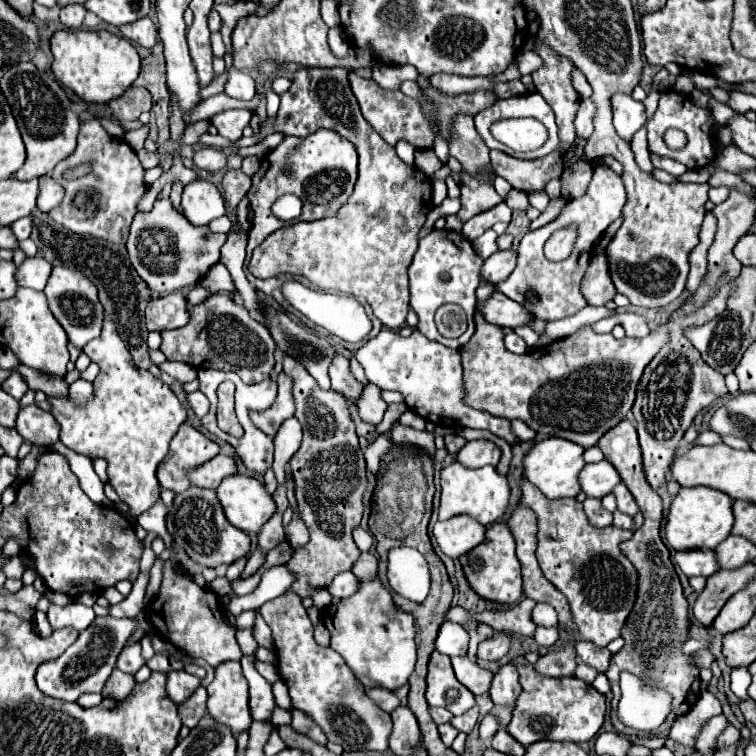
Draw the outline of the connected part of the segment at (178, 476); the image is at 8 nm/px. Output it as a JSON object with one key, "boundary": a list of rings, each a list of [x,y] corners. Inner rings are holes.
{"boundary":[[[184,423],[170,441],[170,451],[158,467],[160,485],[174,493],[184,493],[190,487],[188,469],[204,465],[204,461],[216,457],[218,453],[220,447],[214,441]]]}

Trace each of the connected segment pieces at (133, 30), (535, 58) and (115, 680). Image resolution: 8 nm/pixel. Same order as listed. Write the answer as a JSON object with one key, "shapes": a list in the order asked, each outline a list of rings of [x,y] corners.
{"shapes":[[[[144,17],[144,19],[128,23],[128,25],[122,25],[120,31],[128,41],[138,43],[138,45],[148,47],[148,49],[154,47],[156,41],[158,41],[158,29],[156,29],[156,25],[152,23],[150,17]]],[[[521,50],[517,54],[519,63],[519,71],[522,75],[531,74],[536,69],[542,66],[542,59],[533,51]]],[[[118,669],[112,671],[110,679],[106,681],[104,685],[104,691],[102,691],[102,697],[108,697],[108,699],[116,699],[116,701],[122,701],[130,695],[132,687],[136,685],[134,677],[128,675],[128,673],[122,673]]]]}

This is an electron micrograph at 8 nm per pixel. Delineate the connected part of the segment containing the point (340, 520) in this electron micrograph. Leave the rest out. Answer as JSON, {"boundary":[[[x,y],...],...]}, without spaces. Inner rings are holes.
{"boundary":[[[284,357],[284,373],[294,379],[296,419],[304,429],[302,445],[290,459],[290,469],[296,483],[298,513],[310,531],[310,541],[294,549],[294,555],[286,565],[296,573],[296,583],[290,591],[300,597],[310,597],[310,589],[326,587],[336,573],[352,569],[352,563],[360,555],[360,549],[352,539],[352,529],[360,525],[364,511],[364,453],[358,447],[358,437],[344,397],[336,391],[320,389],[316,379],[294,357]]]}

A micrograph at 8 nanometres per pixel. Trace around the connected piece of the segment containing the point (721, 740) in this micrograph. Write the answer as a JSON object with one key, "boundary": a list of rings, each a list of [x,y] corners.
{"boundary":[[[726,725],[724,727],[724,731],[718,735],[718,739],[716,739],[716,749],[724,749],[724,747],[730,747],[730,745],[734,745],[736,741],[740,739],[740,731],[734,727],[734,725]]]}

